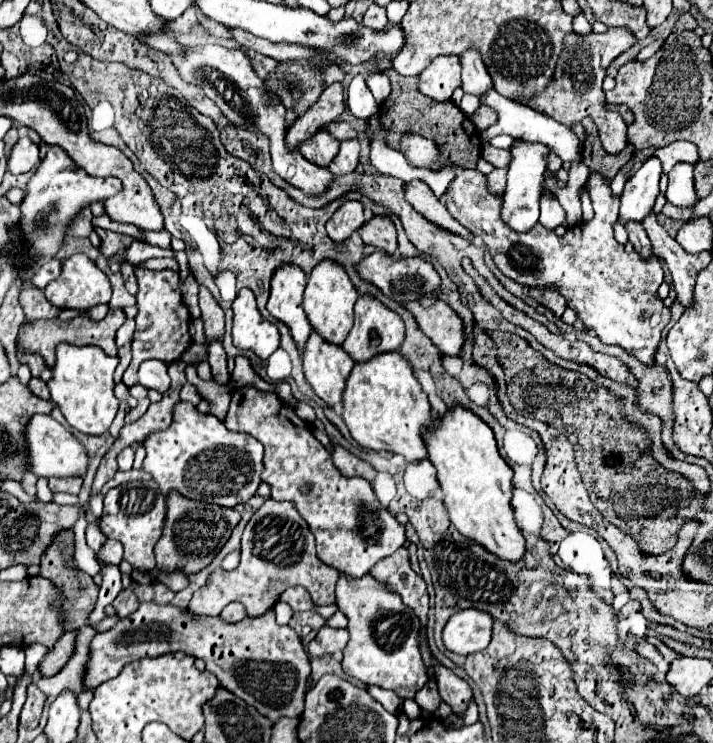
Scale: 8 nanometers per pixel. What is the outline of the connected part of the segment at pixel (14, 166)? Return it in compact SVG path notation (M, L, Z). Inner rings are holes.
M22 136L14 144L14 148L12 148L10 156L8 156L8 172L12 172L12 174L30 172L40 162L38 154L40 154L38 146L28 136Z

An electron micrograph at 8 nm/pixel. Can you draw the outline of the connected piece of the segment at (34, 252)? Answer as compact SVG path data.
M48 148L46 158L40 162L36 174L28 182L26 198L22 200L22 232L30 236L30 256L34 260L52 258L60 248L66 234L68 222L94 200L102 202L118 192L118 180L114 178L92 178L86 176L80 168L74 168L74 162L62 152L62 148Z

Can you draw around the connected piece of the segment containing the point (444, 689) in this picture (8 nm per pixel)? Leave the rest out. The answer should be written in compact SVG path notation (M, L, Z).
M434 660L434 670L436 670L436 682L442 700L452 708L456 716L462 716L468 704L472 702L472 688L464 680L460 680L452 670L444 668L436 660Z

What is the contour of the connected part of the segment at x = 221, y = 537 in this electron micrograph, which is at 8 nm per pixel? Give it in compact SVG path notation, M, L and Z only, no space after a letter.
M170 492L164 534L154 548L158 568L168 570L168 572L182 570L184 574L200 572L214 560L214 556L220 552L220 548L228 542L228 538L238 522L240 522L240 512L234 508L186 500L178 492Z

